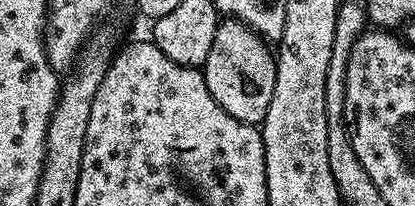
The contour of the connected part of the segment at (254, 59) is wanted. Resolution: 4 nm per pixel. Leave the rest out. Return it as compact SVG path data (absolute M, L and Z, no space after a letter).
M225 18L220 21L215 30L215 42L211 42L211 54L207 54L203 65L207 90L235 118L239 118L248 124L260 125L267 114L267 106L271 106L271 98L275 90L275 78L277 77L277 64L274 53L269 52L270 45L262 40L252 29L245 24L232 18Z

